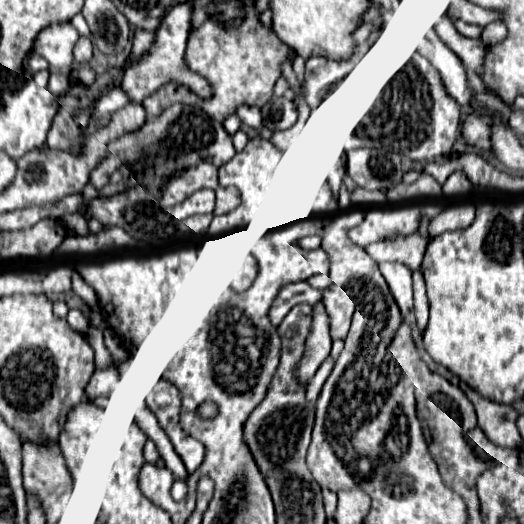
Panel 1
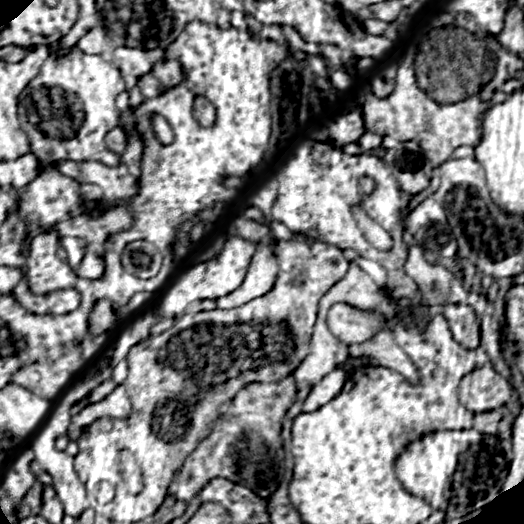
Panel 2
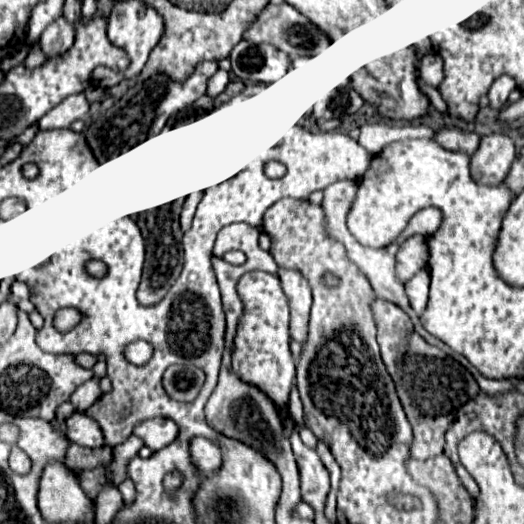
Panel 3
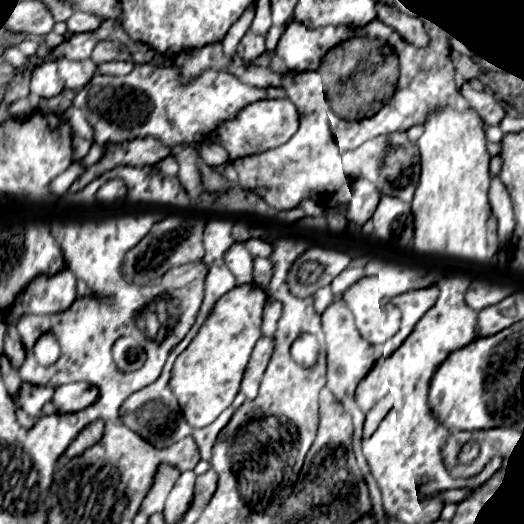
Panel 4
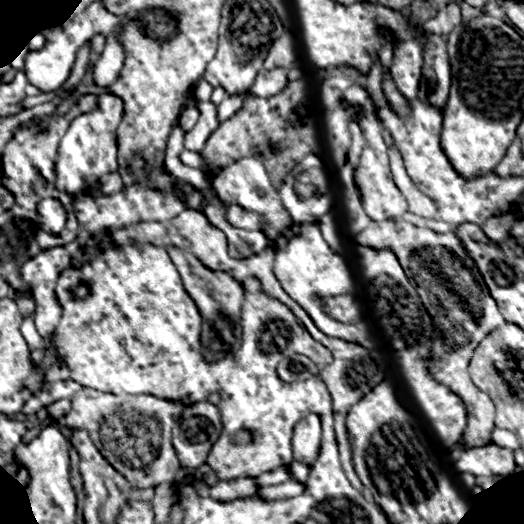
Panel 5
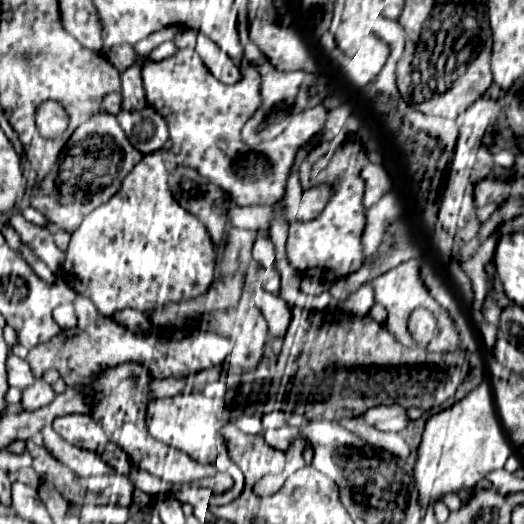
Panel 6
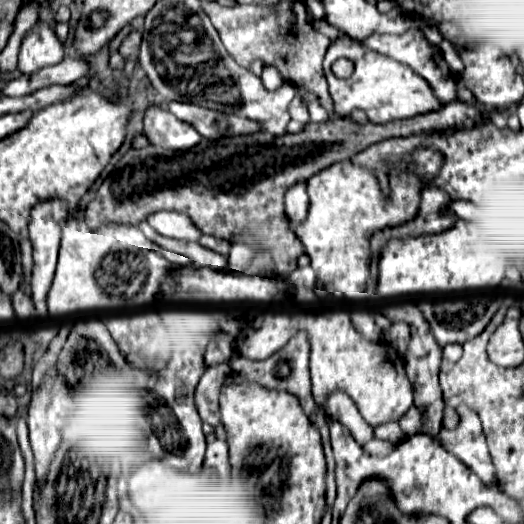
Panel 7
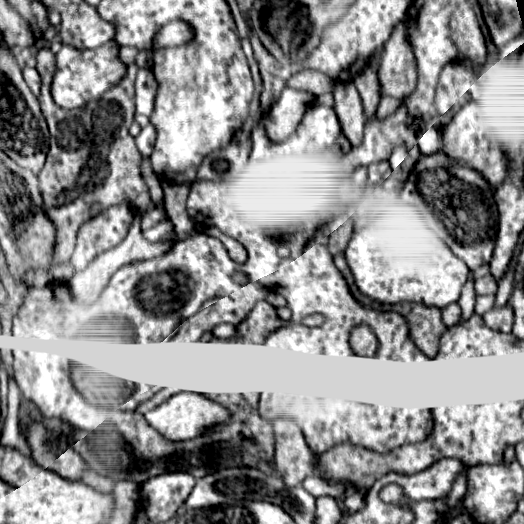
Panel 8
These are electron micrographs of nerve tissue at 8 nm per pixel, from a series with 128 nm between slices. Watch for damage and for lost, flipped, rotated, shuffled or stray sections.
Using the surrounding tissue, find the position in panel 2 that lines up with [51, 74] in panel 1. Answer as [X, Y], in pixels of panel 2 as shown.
[332, 0]

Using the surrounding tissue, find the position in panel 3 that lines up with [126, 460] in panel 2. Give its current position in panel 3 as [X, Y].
[395, 498]

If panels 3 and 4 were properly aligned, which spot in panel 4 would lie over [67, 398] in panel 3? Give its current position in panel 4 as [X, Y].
[25, 303]

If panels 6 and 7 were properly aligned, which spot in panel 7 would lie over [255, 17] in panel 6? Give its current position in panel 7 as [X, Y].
[312, 457]

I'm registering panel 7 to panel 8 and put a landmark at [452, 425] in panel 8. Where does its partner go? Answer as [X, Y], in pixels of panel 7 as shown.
[461, 148]

